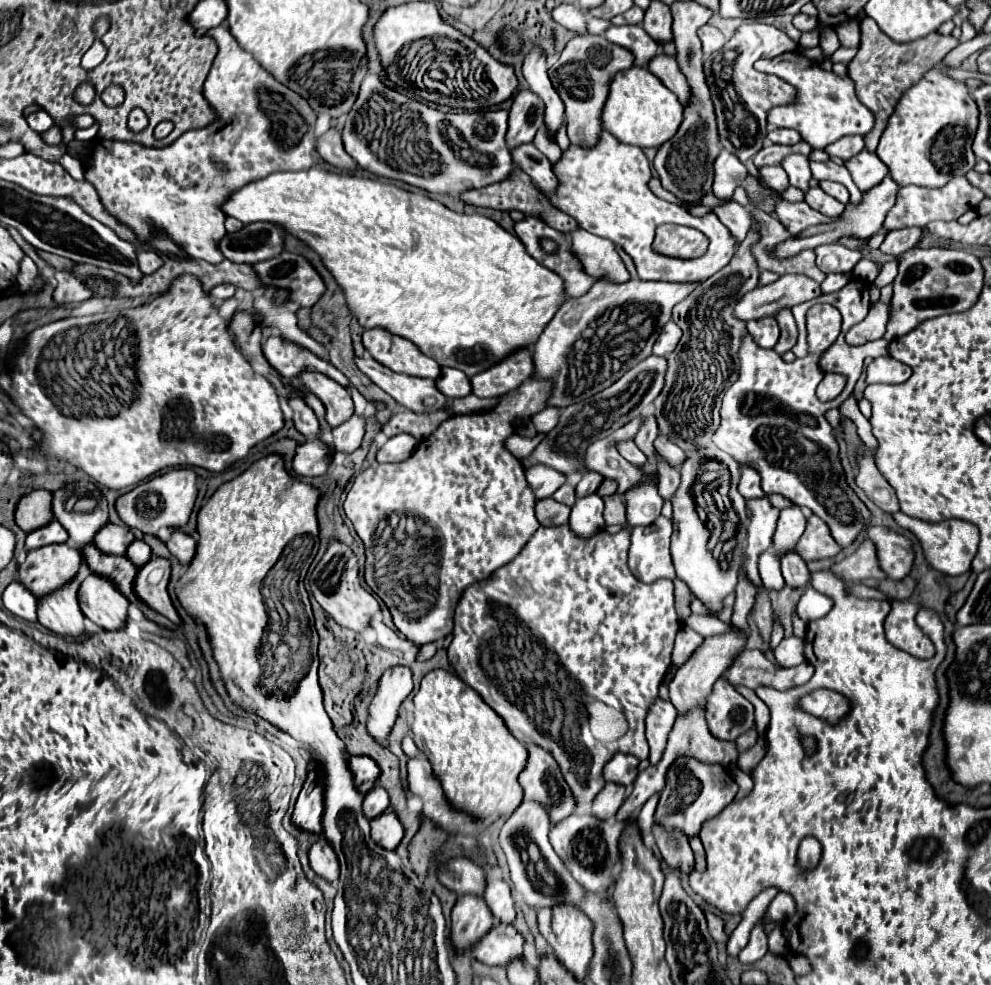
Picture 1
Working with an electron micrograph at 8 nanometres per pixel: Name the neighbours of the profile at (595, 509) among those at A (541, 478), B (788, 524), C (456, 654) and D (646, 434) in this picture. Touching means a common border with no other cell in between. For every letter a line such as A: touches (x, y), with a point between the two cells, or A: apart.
A: apart
B: apart
C: touches (585, 537)
D: apart

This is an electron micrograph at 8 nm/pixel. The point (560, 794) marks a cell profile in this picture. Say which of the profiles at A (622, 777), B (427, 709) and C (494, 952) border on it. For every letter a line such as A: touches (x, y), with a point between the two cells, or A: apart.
A: apart
B: touches (519, 773)
C: apart

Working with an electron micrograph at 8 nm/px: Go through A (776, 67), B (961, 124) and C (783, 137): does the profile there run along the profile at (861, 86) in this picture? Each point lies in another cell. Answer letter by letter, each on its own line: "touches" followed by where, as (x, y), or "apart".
A: touches (862, 103)
B: touches (899, 101)
C: apart

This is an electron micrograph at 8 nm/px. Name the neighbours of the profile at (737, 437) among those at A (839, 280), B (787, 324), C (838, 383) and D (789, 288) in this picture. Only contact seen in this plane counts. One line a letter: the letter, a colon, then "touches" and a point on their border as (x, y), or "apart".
A: touches (839, 289)
B: touches (796, 327)
C: touches (822, 379)
D: touches (806, 301)

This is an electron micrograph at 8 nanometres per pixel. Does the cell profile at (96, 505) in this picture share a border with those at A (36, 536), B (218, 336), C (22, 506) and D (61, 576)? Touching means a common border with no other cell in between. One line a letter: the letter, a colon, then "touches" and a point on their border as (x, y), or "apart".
A: touches (62, 527)
B: touches (94, 481)
C: touches (50, 504)
D: touches (72, 547)

